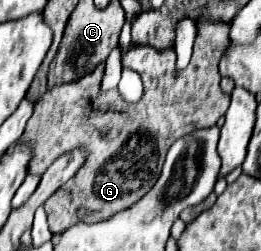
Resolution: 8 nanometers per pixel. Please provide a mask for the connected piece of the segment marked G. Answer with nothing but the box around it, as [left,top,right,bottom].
[19,20,229,234]

